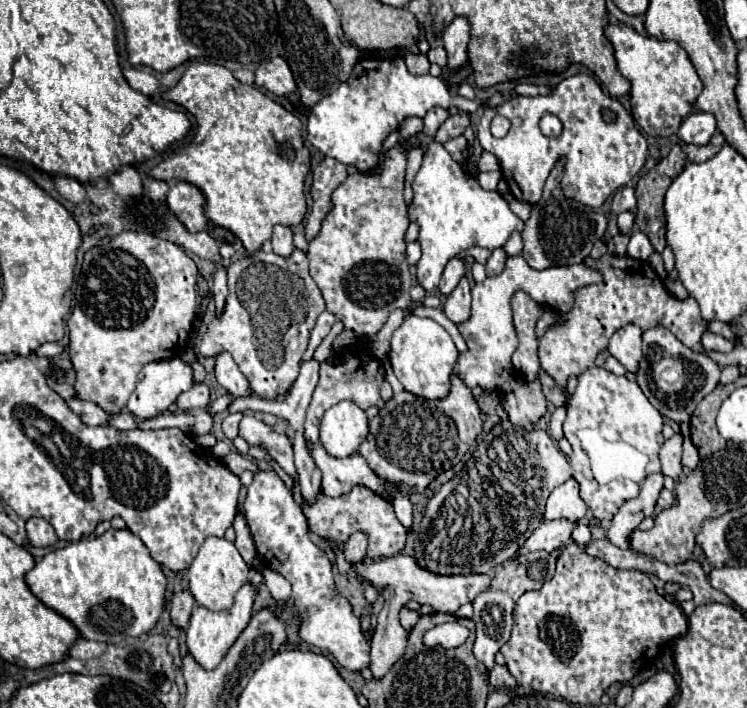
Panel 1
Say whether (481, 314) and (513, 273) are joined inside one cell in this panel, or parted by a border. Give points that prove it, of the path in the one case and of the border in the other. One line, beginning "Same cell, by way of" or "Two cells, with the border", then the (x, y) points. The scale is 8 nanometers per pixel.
Same cell, by way of (504, 277)

